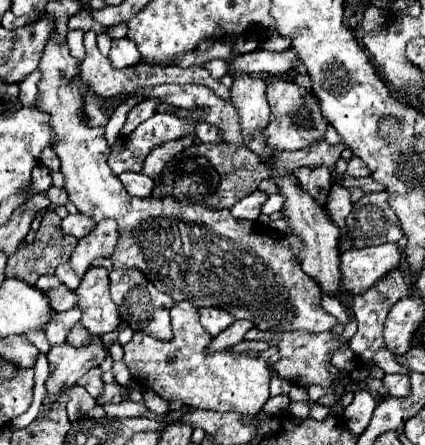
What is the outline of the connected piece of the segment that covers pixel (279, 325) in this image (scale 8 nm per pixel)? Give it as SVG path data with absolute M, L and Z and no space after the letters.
M51 31L51 39L43 49L39 61L41 81L37 91L39 111L49 115L49 125L53 129L53 151L61 161L61 173L65 177L65 189L69 191L69 201L77 205L77 209L91 217L95 223L103 219L115 219L119 225L119 245L111 255L115 269L137 269L141 271L155 287L167 295L175 303L189 301L195 307L219 307L231 313L235 319L247 319L255 329L263 331L307 331L321 333L333 329L339 321L321 309L321 289L309 279L293 257L291 245L283 233L263 223L247 223L235 219L231 209L211 209L203 203L195 203L193 199L175 201L171 197L131 197L127 195L123 183L111 167L107 165L109 145L105 141L105 129L89 127L87 117L83 117L83 95L75 83L79 77L79 61L69 55L69 47L65 39Z

